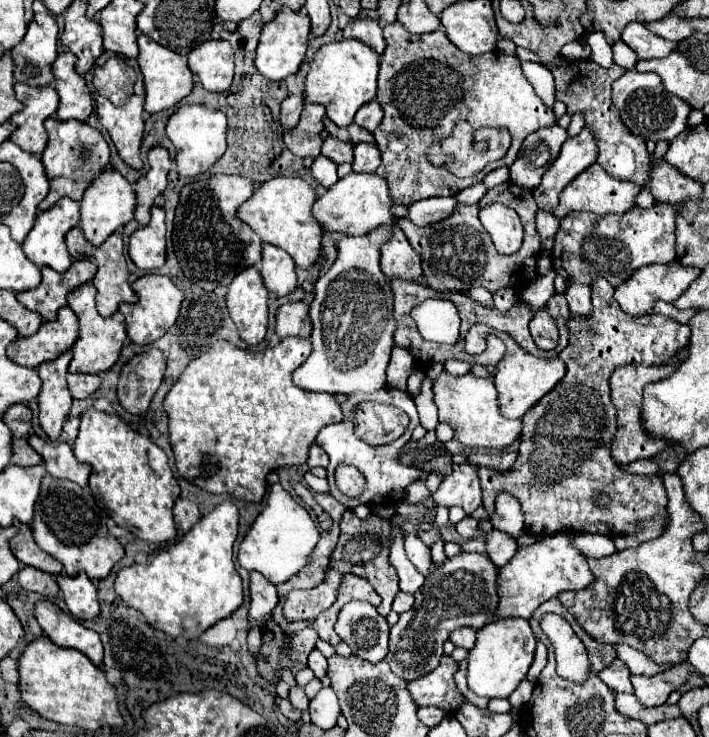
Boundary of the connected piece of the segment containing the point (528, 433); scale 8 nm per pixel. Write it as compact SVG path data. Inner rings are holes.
M597 278L593 282L593 316L587 322L581 320L581 316L571 316L567 326L571 332L571 340L569 346L559 354L559 358L567 366L567 376L523 416L519 456L511 470L497 472L491 468L478 467L478 476L483 488L483 506L487 514L493 514L495 498L503 492L509 492L519 500L525 516L525 530L533 536L551 536L559 532L589 532L613 538L631 534L637 530L637 522L655 514L667 516L667 496L663 480L659 476L627 476L627 472L621 466L617 466L617 462L613 462L613 458L609 456L609 440L613 438L613 432L617 428L617 412L611 402L609 376L617 366L625 364L659 366L669 362L677 354L677 350L681 350L687 344L689 326L679 324L673 318L661 314L641 318L625 314L619 308L617 300L613 300L613 286L609 286L605 278ZM597 494L607 494L609 506L597 506L593 500Z

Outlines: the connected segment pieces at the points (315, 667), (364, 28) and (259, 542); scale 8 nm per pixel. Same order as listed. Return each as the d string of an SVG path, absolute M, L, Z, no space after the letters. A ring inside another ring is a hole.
M313 650L309 654L309 668L315 672L317 678L323 678L327 672L327 658L319 650Z
M373 18L349 20L349 24L343 28L343 38L359 40L359 42L371 46L377 54L383 54L383 48L385 48L381 24L379 24L379 20L373 20Z
M273 484L263 512L257 516L255 524L249 528L239 546L237 562L241 568L249 572L251 570L261 572L271 584L281 584L291 576L295 576L307 564L307 556L315 548L319 536L321 532L317 524L311 520L309 512L301 508L289 496L289 492L283 490L281 484Z

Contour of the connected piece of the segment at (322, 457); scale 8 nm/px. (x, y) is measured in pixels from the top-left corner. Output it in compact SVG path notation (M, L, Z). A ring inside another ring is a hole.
M313 444L311 450L309 450L307 466L309 466L309 468L315 468L315 466L323 466L323 468L327 468L327 464L329 464L329 458L327 458L325 450L321 450L317 444Z

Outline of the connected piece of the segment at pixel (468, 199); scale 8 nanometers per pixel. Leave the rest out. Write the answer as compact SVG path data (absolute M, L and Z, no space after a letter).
M479 182L479 184L475 184L475 186L469 186L469 188L461 190L461 192L457 192L457 194L455 194L455 200L457 200L459 204L477 204L477 202L483 198L485 192L487 192L487 190L485 190L483 182Z

